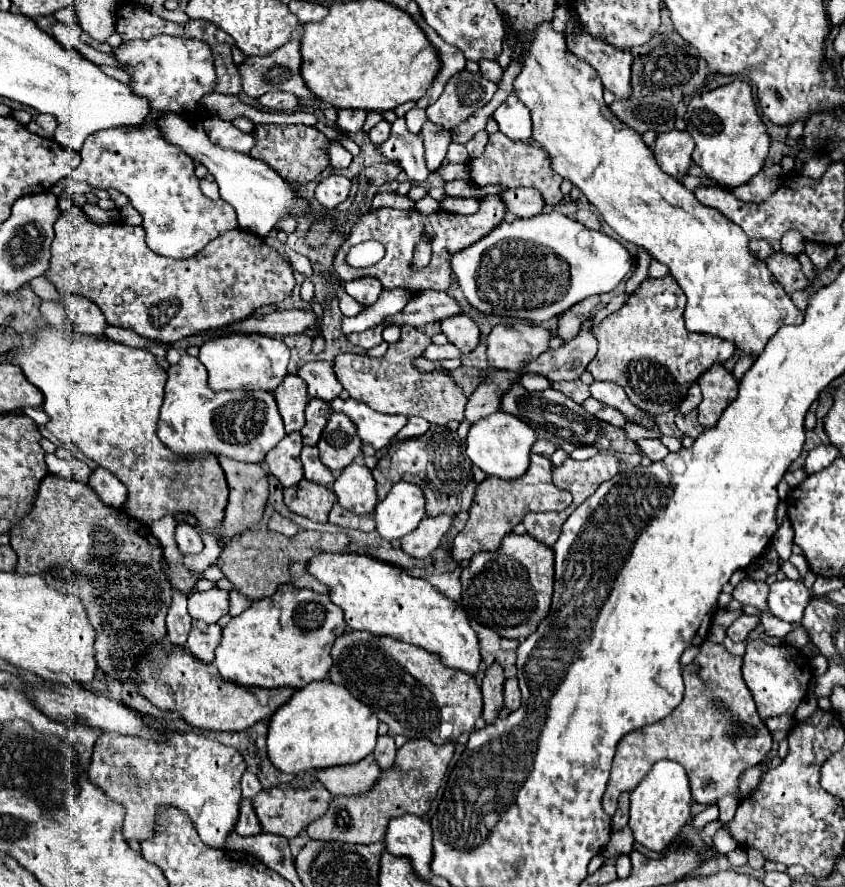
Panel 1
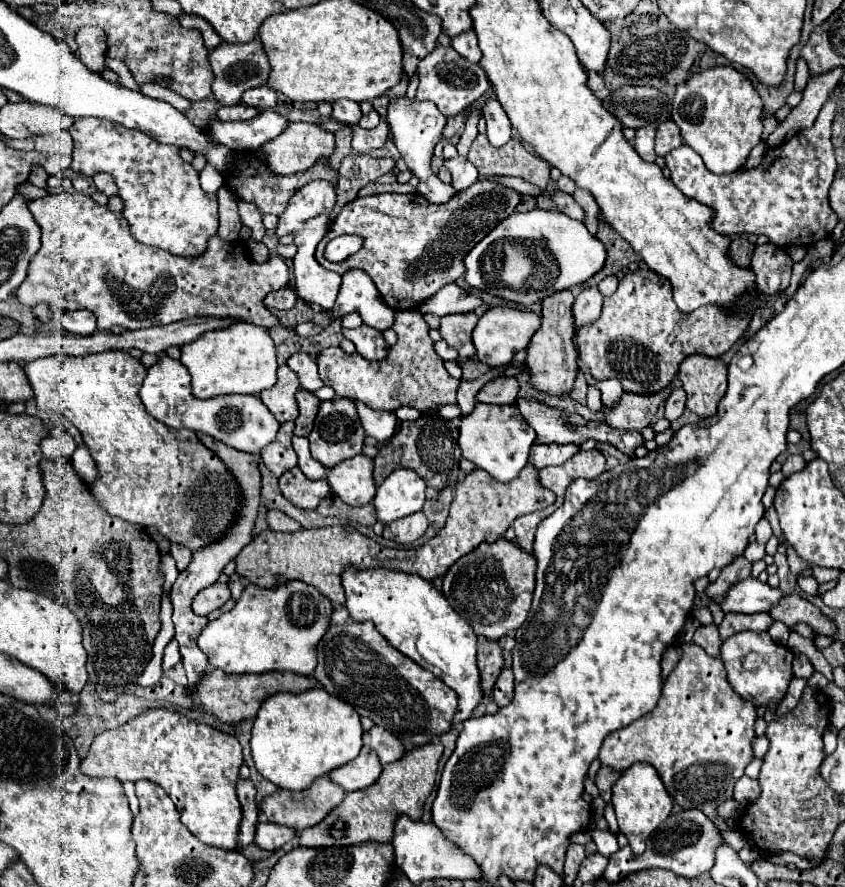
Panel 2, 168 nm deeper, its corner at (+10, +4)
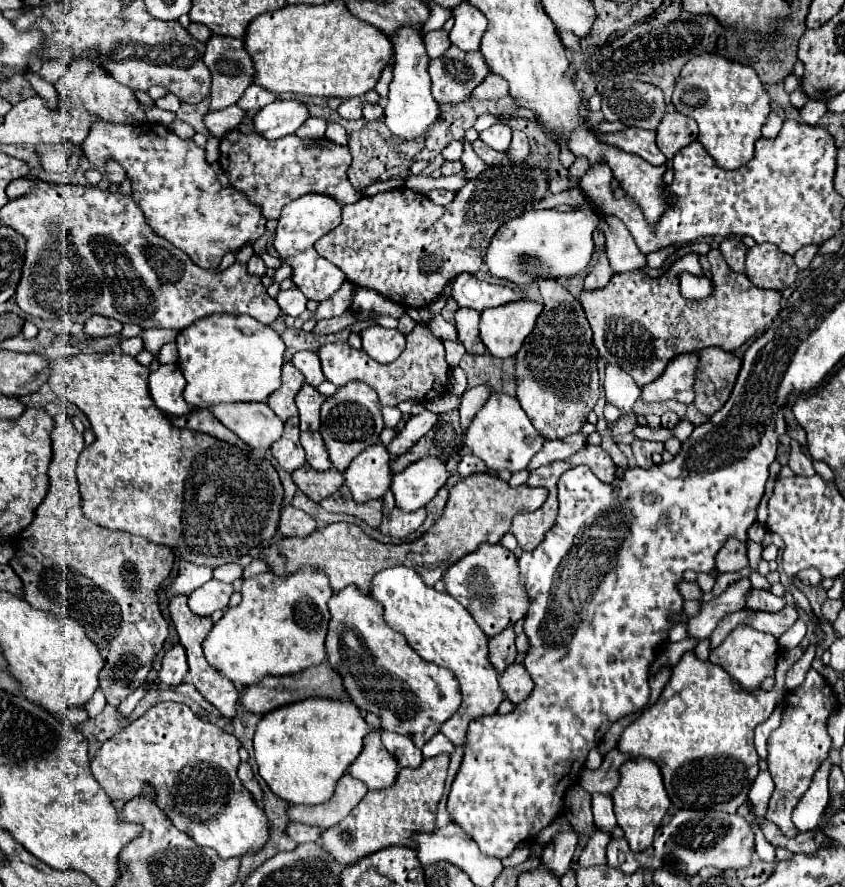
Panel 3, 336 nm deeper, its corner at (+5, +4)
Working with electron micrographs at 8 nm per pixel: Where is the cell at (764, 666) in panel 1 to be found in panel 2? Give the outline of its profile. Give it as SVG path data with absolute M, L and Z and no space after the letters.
M741 631L739 635L731 635L721 645L721 659L725 661L727 679L731 687L755 707L767 707L769 703L777 705L787 695L787 687L793 679L793 653L787 647L773 641L769 633Z

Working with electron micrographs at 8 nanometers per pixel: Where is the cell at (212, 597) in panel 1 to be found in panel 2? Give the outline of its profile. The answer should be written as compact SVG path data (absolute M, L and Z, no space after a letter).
M217 581L217 583L201 589L193 597L193 611L197 615L209 615L211 611L219 609L227 599L229 599L229 587L227 587L227 583L219 583Z

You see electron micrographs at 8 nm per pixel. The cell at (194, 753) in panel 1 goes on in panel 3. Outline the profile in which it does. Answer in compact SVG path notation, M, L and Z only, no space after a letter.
M158 703L142 717L132 721L126 729L108 739L92 759L90 767L96 781L112 799L134 799L142 793L144 783L152 785L156 793L154 801L166 811L174 827L190 835L200 847L212 847L218 857L230 859L244 857L246 853L258 853L270 839L270 823L266 813L256 805L254 797L250 795L250 791L246 791L236 775L240 765L238 749L240 741L234 735L222 731L214 723L202 721L192 713L190 707L180 703Z

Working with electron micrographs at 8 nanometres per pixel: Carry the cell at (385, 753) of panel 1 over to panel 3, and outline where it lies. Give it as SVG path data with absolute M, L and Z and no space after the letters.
M382 731L382 743L398 759L400 767L412 767L414 769L424 761L422 751L418 747L414 747L410 737L390 733L390 731Z

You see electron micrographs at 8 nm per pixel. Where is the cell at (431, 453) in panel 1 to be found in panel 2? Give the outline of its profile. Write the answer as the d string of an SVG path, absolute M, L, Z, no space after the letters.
M421 415L417 421L405 421L399 425L397 433L379 449L373 459L373 481L379 485L391 471L405 467L417 471L431 491L443 491L453 487L459 477L459 459L461 449L457 445L457 427L451 421L445 421L439 415Z

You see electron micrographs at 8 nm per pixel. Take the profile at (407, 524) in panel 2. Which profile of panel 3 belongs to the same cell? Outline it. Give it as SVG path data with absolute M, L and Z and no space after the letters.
M394 507L384 519L382 519L382 525L380 525L380 531L384 535L390 535L390 537L398 537L398 539L406 539L412 531L416 531L426 519L426 509L418 509L414 513L406 513L398 507Z

